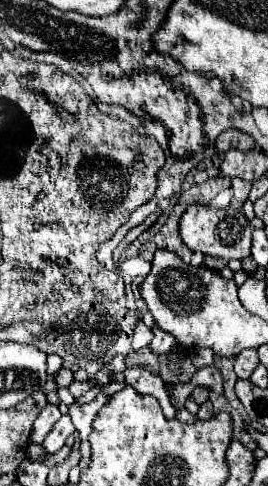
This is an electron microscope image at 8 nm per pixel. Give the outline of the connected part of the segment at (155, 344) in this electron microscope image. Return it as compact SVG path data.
M154 327L154 339L152 339L152 343L150 343L150 349L152 349L154 353L158 353L158 355L168 353L174 345L176 345L176 339L174 339L170 333Z

